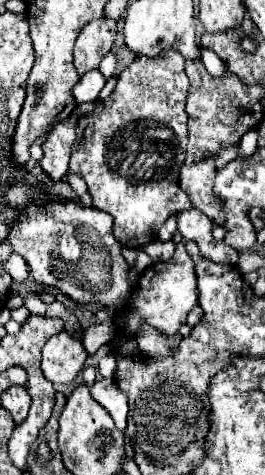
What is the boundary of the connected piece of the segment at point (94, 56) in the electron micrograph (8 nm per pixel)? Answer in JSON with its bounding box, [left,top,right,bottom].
[73,18,117,76]

